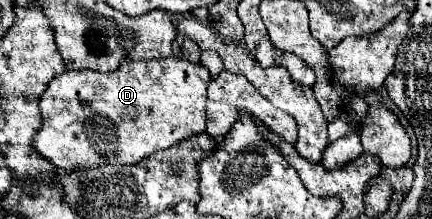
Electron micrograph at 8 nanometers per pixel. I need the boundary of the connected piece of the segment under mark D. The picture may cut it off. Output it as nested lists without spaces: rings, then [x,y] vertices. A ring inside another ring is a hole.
[[[176,55],[156,61],[126,59],[114,73],[106,75],[90,69],[64,71],[50,81],[40,97],[42,127],[40,133],[36,133],[34,145],[56,167],[66,169],[68,173],[104,165],[136,165],[150,153],[168,149],[176,145],[176,141],[204,131],[208,83],[210,73],[204,65],[184,61]]]

